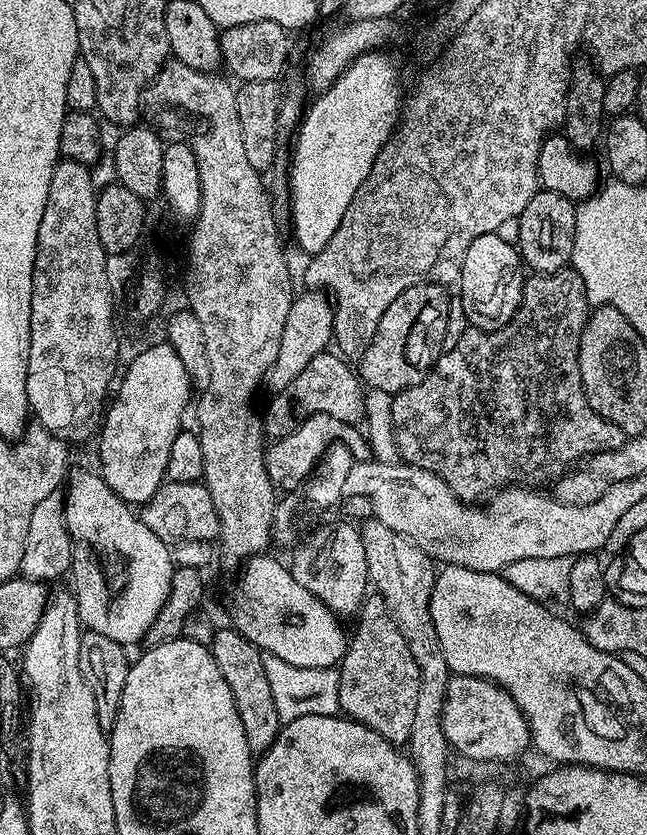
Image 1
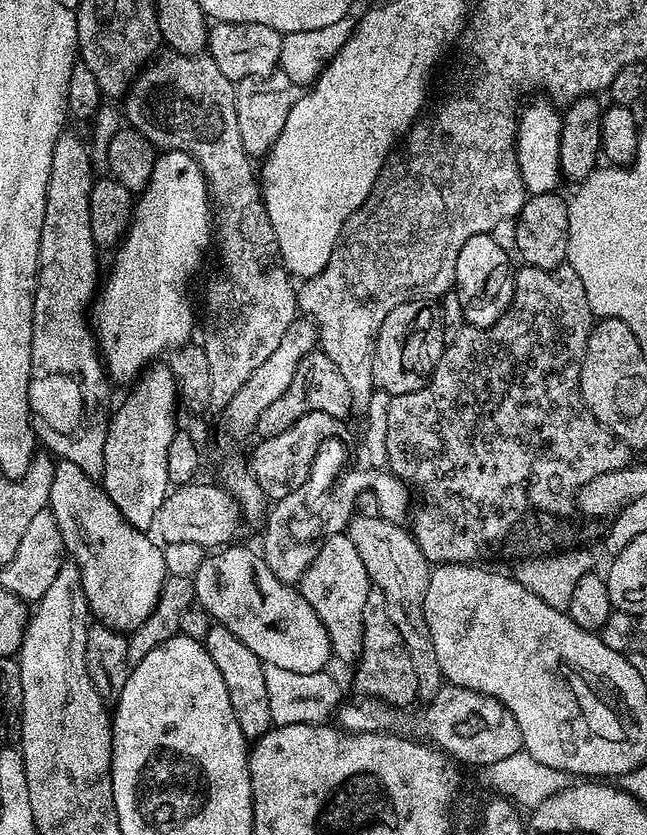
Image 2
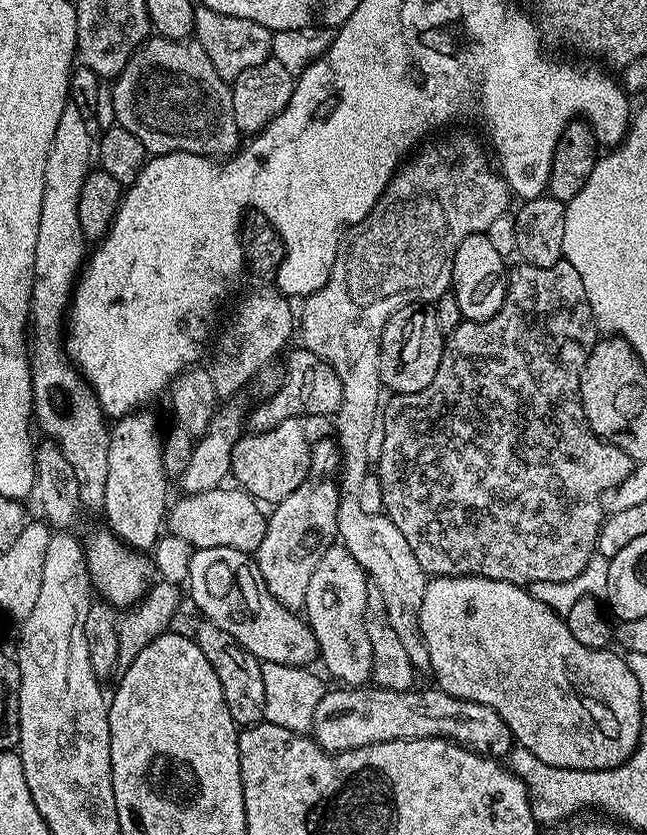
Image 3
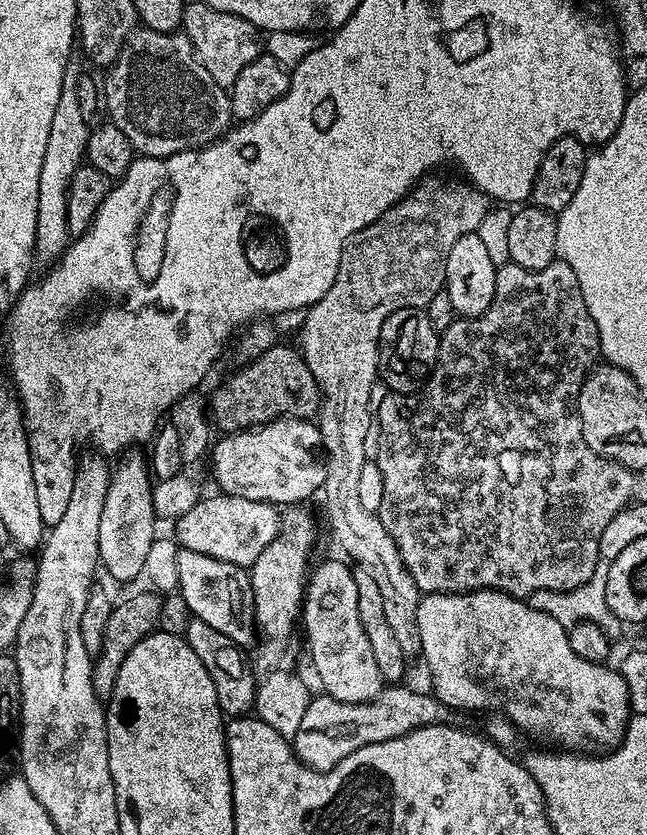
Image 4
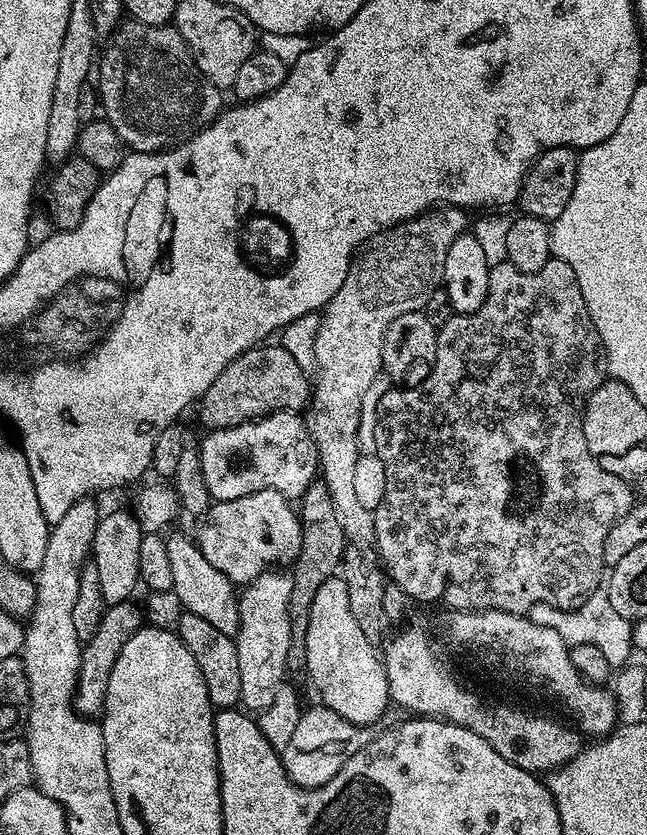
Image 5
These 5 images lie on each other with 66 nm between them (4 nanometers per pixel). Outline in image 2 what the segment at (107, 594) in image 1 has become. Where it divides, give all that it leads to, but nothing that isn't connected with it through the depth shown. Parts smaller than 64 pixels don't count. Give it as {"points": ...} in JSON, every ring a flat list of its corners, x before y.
{"points":[[69,460,56,464,48,508,58,522,64,551,80,572,89,613,107,628,131,634,160,597,166,579,163,547,147,531,130,526,103,487]]}

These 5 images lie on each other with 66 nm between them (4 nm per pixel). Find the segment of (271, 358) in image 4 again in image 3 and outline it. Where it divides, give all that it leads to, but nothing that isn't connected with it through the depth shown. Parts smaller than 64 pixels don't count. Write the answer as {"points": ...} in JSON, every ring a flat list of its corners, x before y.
{"points":[[303,346,293,347,287,353,288,361,282,368,280,385,255,409,248,413,246,428,249,433,274,430,286,418,298,418,299,416,327,416,331,417,342,406,342,382,334,370,322,358,314,355,310,349]]}

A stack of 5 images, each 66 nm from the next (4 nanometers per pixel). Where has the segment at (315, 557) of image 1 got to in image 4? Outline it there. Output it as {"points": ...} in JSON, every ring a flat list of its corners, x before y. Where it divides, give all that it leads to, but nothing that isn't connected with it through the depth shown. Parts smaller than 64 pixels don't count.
{"points":[[343,559,324,560,311,569,304,590,302,628,308,635,308,652,316,667,316,676,327,695,338,702,365,704,385,687,386,681,378,670,374,650,370,650,370,638,362,630,362,618,358,614,357,573,347,568]]}

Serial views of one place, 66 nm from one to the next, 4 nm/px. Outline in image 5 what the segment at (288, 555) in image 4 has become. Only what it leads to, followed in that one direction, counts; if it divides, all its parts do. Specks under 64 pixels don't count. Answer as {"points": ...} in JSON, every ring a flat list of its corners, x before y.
{"points":[[269,570,254,578,239,593,240,628,234,637,238,650,238,674,242,678,242,694,240,704,249,713,259,714,270,702,274,702,276,691,285,683,284,676,288,672,288,651,290,650,290,590,292,578,287,571]]}

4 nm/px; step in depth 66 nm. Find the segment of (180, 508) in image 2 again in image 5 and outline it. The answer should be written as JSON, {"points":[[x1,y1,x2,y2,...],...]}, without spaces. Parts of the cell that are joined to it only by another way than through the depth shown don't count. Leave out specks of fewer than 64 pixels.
{"points":[[258,490,254,495,246,498,217,500,209,507,207,514,202,517,199,524,200,533,194,536,194,540,199,544,206,562,210,562,214,570,222,570,222,574,226,574,226,578,230,578,237,586,251,584,254,578,258,578,273,566,291,565,300,555,304,527,300,524,300,517,293,501,281,492]]}

